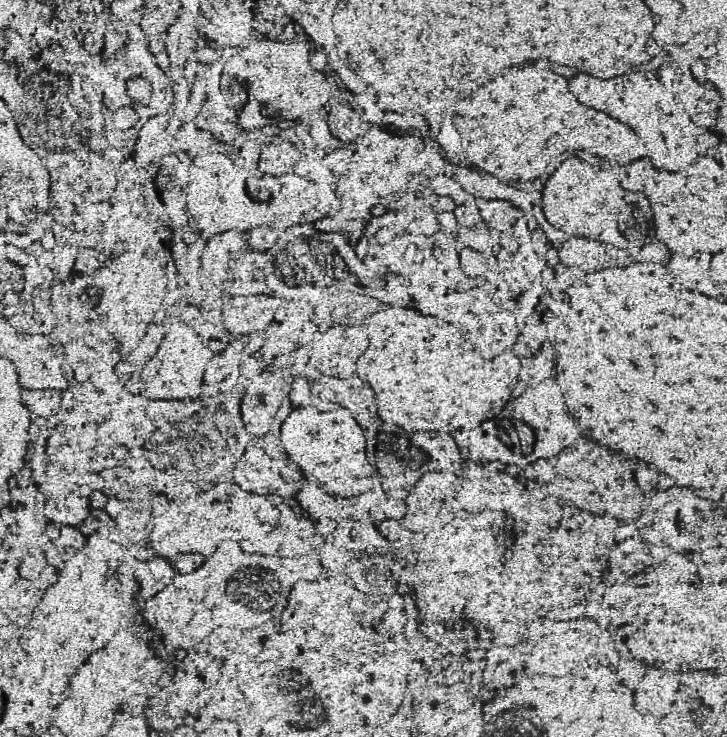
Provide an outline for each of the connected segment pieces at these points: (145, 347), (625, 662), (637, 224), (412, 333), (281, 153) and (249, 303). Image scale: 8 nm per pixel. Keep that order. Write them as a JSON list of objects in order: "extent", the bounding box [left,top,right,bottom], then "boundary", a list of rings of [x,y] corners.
[{"extent":[130,323,164,369],"boundary":[[[154,323],[148,329],[148,333],[144,335],[144,339],[140,341],[140,345],[130,353],[130,359],[134,361],[136,369],[142,369],[142,365],[156,353],[162,337],[164,337],[164,325],[162,323]]]},{"extent":[616,659,644,687],"boundary":[[[620,659],[620,663],[616,665],[616,677],[626,685],[626,687],[636,687],[640,677],[644,675],[644,667],[640,661],[636,659]]]},{"extent":[544,157,656,249],"boundary":[[[578,157],[568,159],[562,169],[546,183],[544,207],[550,221],[566,235],[580,235],[608,243],[616,249],[642,249],[656,241],[654,211],[644,195],[628,193],[604,169],[598,169]]]},{"extent":[356,305,520,433],"boundary":[[[392,305],[376,311],[366,327],[370,341],[368,351],[358,359],[356,373],[374,387],[378,399],[378,413],[386,423],[394,423],[406,431],[436,429],[454,433],[456,429],[472,429],[484,419],[498,415],[510,401],[510,395],[518,383],[520,359],[514,353],[502,353],[490,361],[480,359],[462,333],[438,319],[420,313],[407,305]]]},{"extent":[260,143,300,175],"boundary":[[[268,143],[262,147],[262,159],[260,159],[260,171],[272,173],[272,175],[286,175],[294,171],[296,163],[300,159],[300,153],[294,149],[292,143]]]},{"extent":[224,295,280,335],"boundary":[[[230,295],[224,303],[224,325],[234,335],[248,335],[254,331],[262,331],[278,309],[280,299],[272,295]]]}]

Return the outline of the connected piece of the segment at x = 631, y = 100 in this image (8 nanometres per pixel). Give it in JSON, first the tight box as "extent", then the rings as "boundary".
{"extent":[570,71,700,171],"boundary":[[[636,71],[622,77],[614,77],[610,81],[580,73],[570,81],[570,89],[584,107],[600,111],[610,119],[630,127],[648,147],[650,159],[656,167],[680,171],[692,161],[696,161],[696,157],[700,155],[696,125],[670,101],[654,71]]]}

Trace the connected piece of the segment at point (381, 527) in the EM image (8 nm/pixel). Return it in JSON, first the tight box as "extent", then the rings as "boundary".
{"extent":[376,519,400,541],"boundary":[[[382,519],[382,521],[376,525],[376,529],[378,529],[378,533],[380,533],[382,537],[386,537],[388,541],[398,541],[398,537],[400,537],[400,527],[398,527],[398,521],[394,521],[394,519]]]}

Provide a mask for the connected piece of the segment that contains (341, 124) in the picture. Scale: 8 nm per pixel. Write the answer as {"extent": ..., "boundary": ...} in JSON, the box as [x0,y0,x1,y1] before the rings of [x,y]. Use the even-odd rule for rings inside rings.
{"extent":[328,103,360,141],"boundary":[[[338,103],[330,109],[328,125],[334,135],[338,135],[342,141],[354,141],[360,137],[360,115],[352,111],[348,105]]]}

